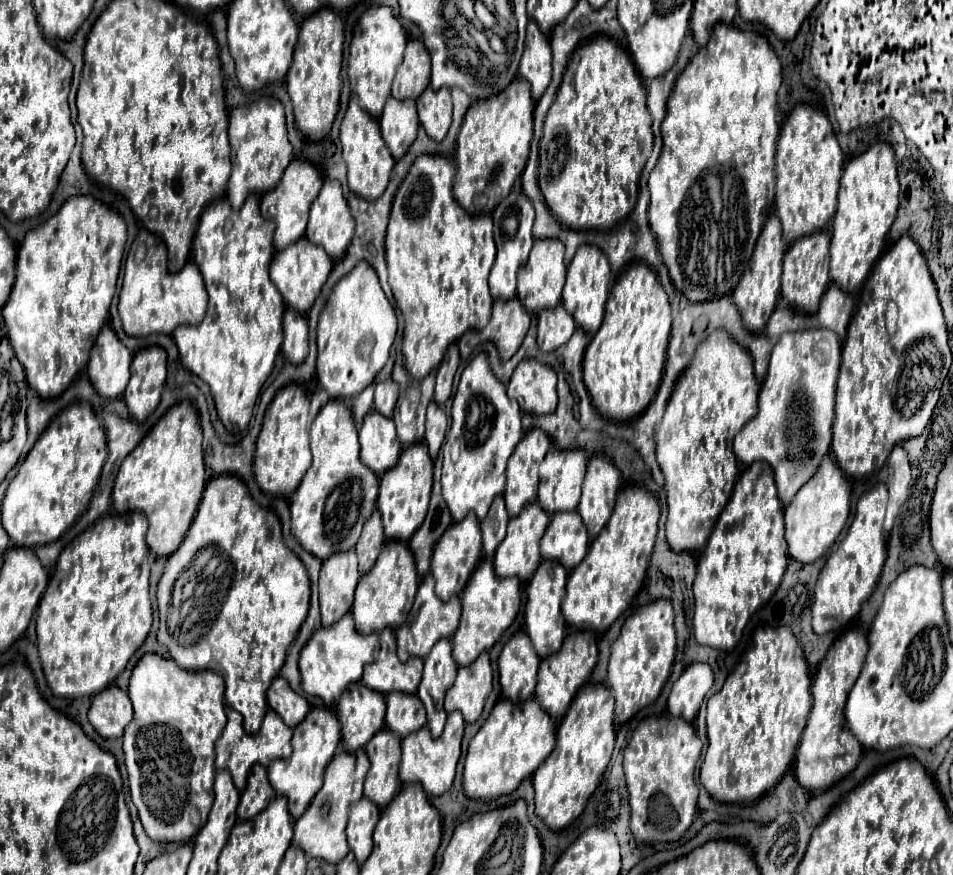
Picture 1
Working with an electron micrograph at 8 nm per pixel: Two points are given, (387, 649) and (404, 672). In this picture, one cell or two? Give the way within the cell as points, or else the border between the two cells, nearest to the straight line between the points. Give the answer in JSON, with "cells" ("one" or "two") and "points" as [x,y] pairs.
{"cells":"one","points":[[390,672]]}

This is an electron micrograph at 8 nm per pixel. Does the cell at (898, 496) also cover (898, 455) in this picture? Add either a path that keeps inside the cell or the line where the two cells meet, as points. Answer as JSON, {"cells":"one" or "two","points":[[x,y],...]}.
{"cells":"one","points":[[898,476]]}

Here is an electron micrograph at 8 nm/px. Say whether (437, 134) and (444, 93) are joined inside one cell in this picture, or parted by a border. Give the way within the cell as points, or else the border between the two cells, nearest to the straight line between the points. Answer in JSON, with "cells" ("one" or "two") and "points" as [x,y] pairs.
{"cells":"one","points":[[441,115]]}

